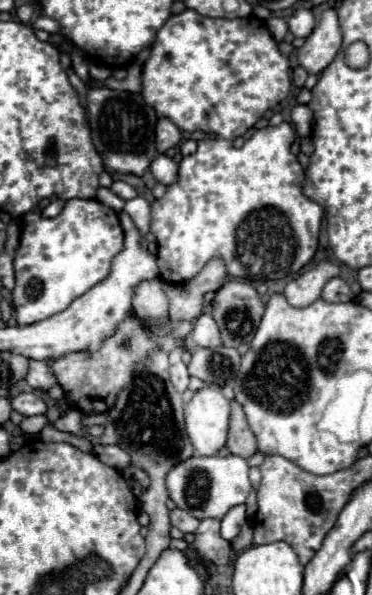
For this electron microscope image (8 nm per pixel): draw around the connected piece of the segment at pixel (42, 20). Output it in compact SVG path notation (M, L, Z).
M39 16L33 23L33 28L35 30L44 30L50 34L53 34L54 32L61 32L61 27L59 26L58 22L46 16Z

